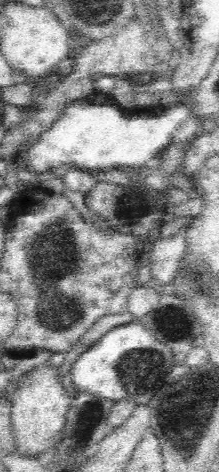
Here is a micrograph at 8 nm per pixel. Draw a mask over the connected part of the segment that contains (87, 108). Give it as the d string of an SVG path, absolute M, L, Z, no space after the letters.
M87 99L67 105L51 127L38 136L35 144L25 149L26 164L38 174L58 165L73 165L83 171L103 171L117 167L138 169L157 157L170 143L173 132L191 118L182 102L165 109L157 116L134 115L118 105L101 105Z

